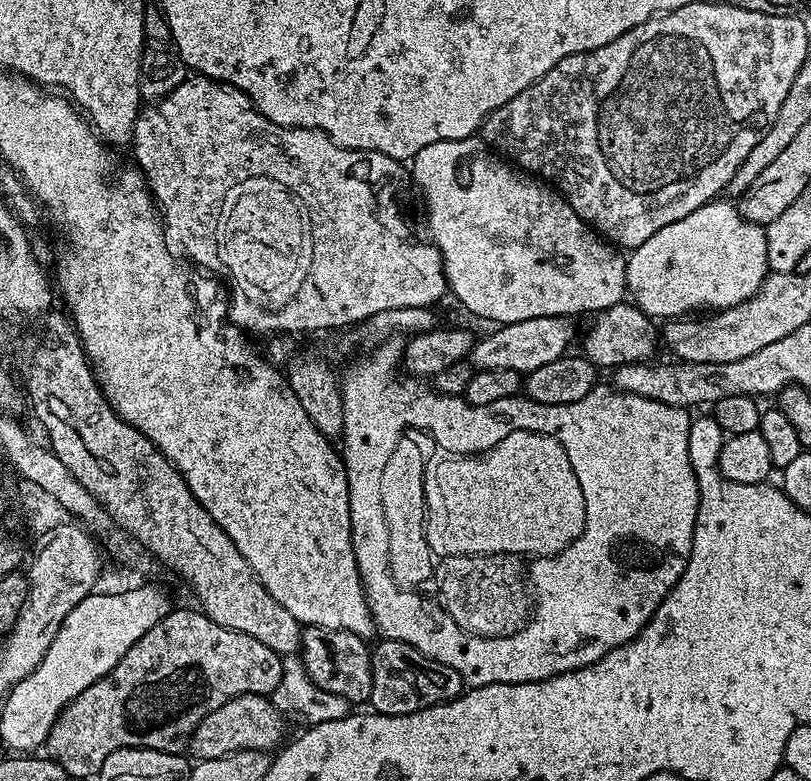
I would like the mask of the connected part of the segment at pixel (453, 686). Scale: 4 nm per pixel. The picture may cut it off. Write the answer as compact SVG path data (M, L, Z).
M381 639L372 653L372 698L370 708L387 716L414 714L419 708L429 708L447 700L457 700L466 685L458 670L450 670L437 660L424 656L404 640Z

